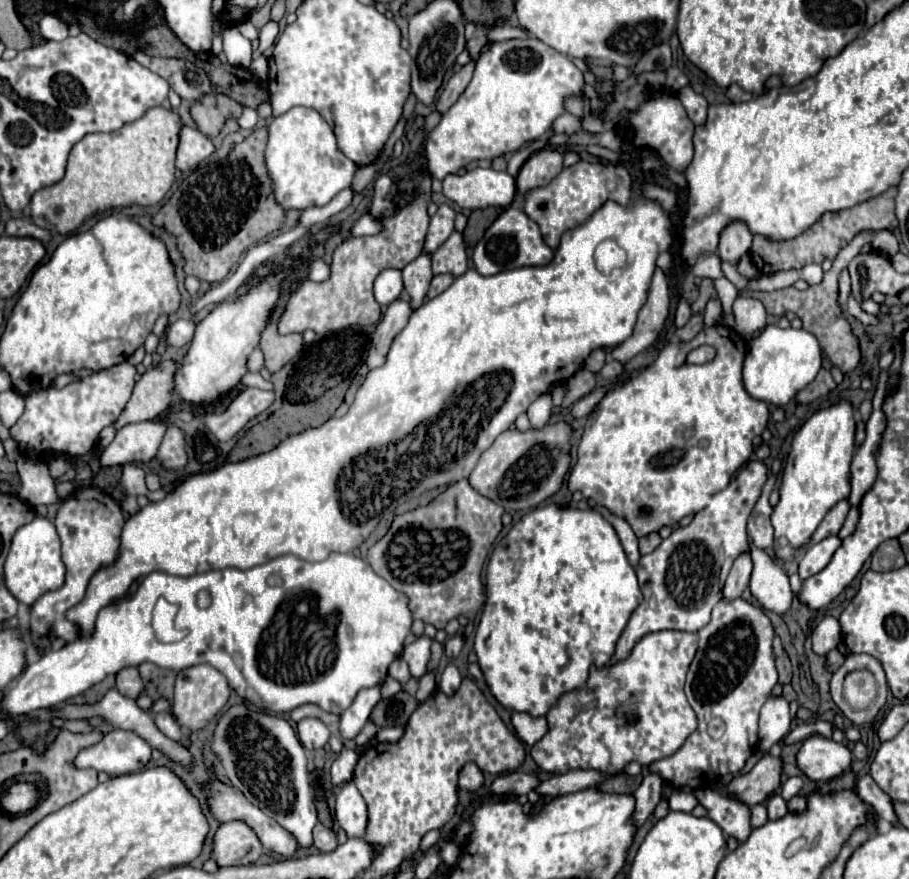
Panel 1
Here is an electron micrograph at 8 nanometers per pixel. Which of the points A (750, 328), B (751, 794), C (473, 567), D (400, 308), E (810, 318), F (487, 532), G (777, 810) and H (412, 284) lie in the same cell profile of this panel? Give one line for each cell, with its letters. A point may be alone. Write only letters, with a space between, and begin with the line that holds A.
A
B
C F
D
E
G
H

